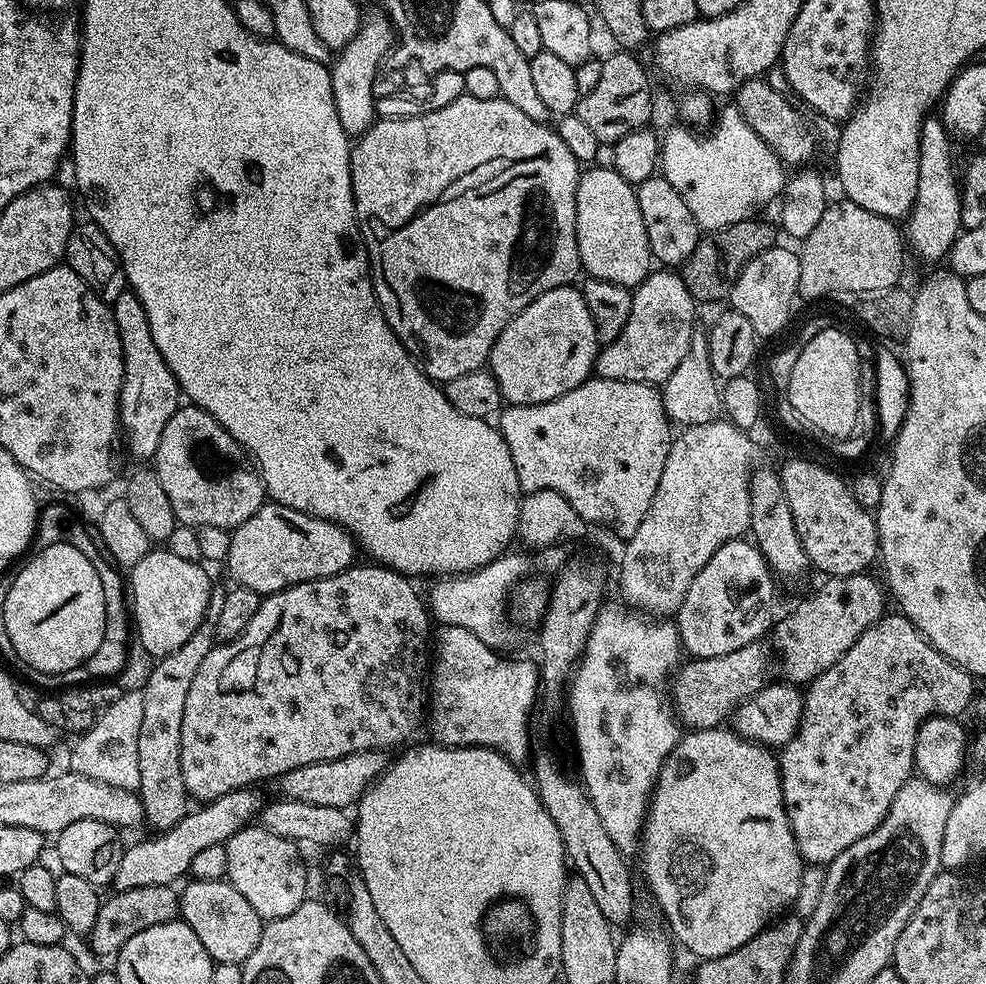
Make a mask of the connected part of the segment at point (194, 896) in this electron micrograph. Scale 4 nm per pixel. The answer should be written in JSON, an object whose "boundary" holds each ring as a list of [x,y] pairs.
{"boundary":[[[189,879],[180,892],[180,916],[185,924],[198,934],[198,942],[206,946],[216,964],[239,964],[250,958],[254,946],[258,946],[262,921],[260,915],[234,890],[227,879],[206,882]]]}

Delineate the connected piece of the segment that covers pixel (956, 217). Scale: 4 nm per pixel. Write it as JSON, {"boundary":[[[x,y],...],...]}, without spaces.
{"boundary":[[[925,119],[924,129],[920,132],[920,185],[916,200],[906,217],[906,240],[924,260],[943,261],[952,243],[962,231],[960,223],[960,190],[958,172],[952,169],[953,141],[944,129],[943,119]]]}

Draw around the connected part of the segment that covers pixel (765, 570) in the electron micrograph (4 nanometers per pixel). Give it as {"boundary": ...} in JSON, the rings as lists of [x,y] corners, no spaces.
{"boundary":[[[751,539],[725,542],[690,582],[680,608],[674,613],[683,651],[697,660],[718,658],[761,639],[774,624],[775,582],[772,569]]]}

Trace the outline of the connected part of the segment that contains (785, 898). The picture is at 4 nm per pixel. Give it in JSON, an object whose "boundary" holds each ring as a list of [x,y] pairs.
{"boundary":[[[727,727],[697,728],[681,735],[680,741],[674,746],[666,762],[656,773],[656,782],[650,793],[646,815],[642,820],[642,831],[638,836],[638,861],[644,871],[648,888],[656,899],[658,907],[664,911],[672,932],[696,955],[696,958],[709,960],[722,954],[730,954],[730,950],[738,950],[750,938],[754,938],[761,930],[773,923],[785,910],[791,909],[798,898],[798,886],[802,882],[802,874],[806,861],[800,856],[788,815],[784,809],[782,798],[782,782],[780,781],[780,762],[773,749],[755,744],[753,740],[744,740],[737,732]]]}

